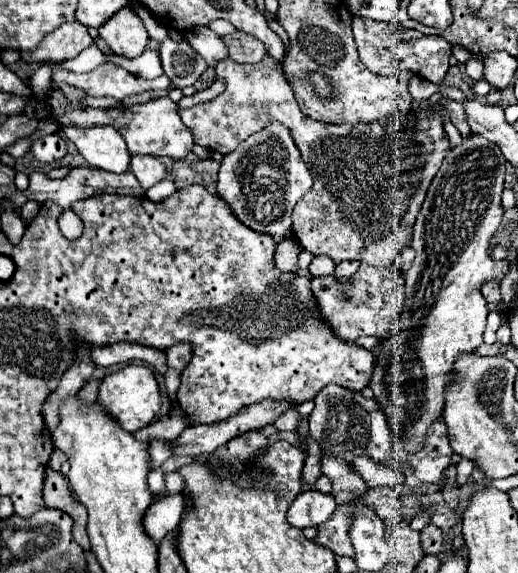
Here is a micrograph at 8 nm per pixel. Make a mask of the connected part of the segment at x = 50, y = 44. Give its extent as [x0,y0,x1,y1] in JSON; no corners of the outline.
[21,22,93,62]

